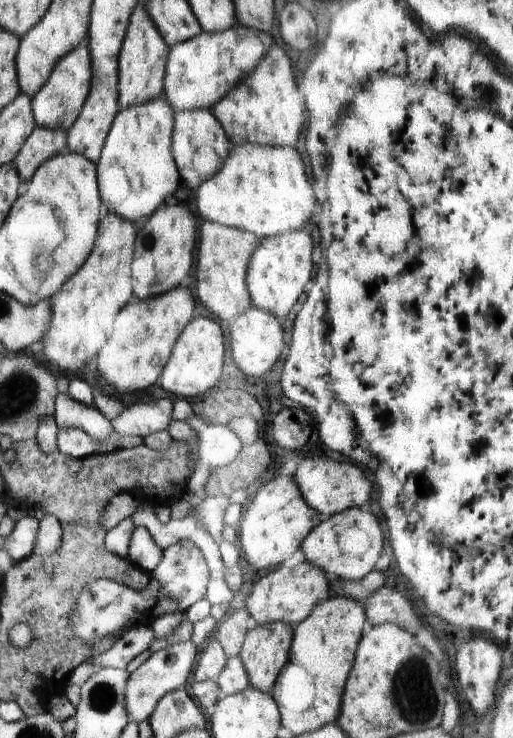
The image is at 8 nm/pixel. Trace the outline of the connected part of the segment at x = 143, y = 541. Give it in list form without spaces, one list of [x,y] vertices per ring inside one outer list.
[[[139,526],[134,529],[127,556],[128,561],[151,574],[161,561],[162,553],[146,527]]]

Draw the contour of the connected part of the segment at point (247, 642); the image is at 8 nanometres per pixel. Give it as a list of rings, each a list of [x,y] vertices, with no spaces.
[[[278,621],[269,625],[257,626],[246,633],[239,657],[245,666],[250,686],[264,694],[271,694],[276,678],[288,662],[293,628],[289,624]]]

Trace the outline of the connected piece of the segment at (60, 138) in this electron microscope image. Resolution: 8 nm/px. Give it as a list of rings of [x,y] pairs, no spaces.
[[[36,125],[24,141],[12,164],[22,180],[28,182],[32,175],[50,157],[67,151],[67,131],[45,129]]]

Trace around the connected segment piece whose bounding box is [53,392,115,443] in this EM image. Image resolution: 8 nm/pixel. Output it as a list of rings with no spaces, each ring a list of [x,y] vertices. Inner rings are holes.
[[[68,392],[57,395],[53,417],[58,431],[80,429],[97,443],[106,442],[115,433],[112,423],[98,409],[76,402]]]

